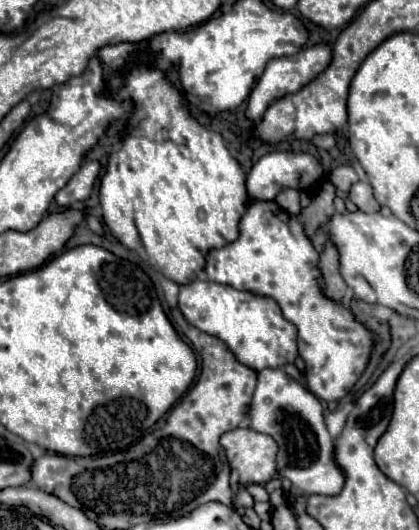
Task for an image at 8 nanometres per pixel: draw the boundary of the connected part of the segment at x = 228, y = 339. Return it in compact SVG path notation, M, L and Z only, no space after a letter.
M195 280L187 286L181 286L179 310L183 312L187 322L223 340L233 350L239 362L257 372L267 366L281 368L283 364L297 358L295 326L283 318L281 308L273 298L253 296L251 292L241 292L217 282Z

